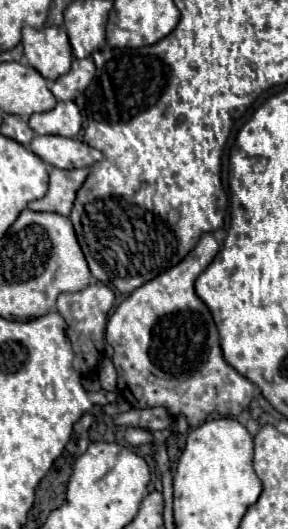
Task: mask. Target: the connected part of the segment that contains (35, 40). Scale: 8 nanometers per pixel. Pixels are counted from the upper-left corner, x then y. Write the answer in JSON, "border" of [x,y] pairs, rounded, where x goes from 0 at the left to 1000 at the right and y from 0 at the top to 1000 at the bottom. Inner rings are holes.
{"border":[[[153,49],[139,57],[76,53],[83,106],[160,151],[194,151],[229,140],[250,121],[250,87],[215,49]]]}

